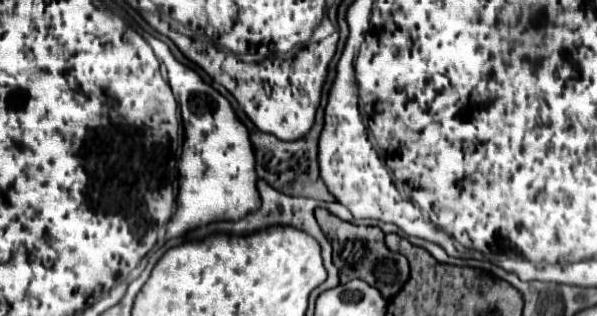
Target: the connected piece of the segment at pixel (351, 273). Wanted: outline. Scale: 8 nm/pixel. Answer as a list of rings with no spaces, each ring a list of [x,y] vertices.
[[[316,208],[316,220],[318,220],[322,232],[326,234],[326,238],[330,238],[330,242],[332,242],[334,264],[340,270],[342,282],[360,278],[360,280],[368,282],[370,286],[378,288],[386,300],[396,296],[402,290],[402,286],[408,282],[410,264],[408,264],[406,256],[402,256],[398,252],[390,252],[390,248],[384,242],[384,232],[378,226],[356,226],[352,222],[340,220],[338,216],[330,214],[324,208]]]

